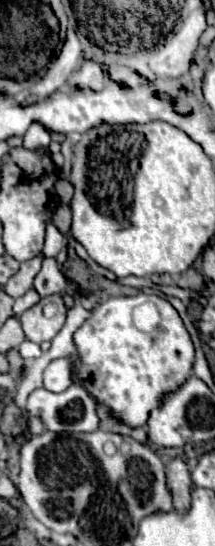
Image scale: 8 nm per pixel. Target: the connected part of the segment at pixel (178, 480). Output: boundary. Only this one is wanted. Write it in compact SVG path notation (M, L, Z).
M178 457L170 465L166 465L166 473L168 473L168 487L172 489L174 497L174 507L186 511L190 505L190 485L192 485L188 463L182 457Z

